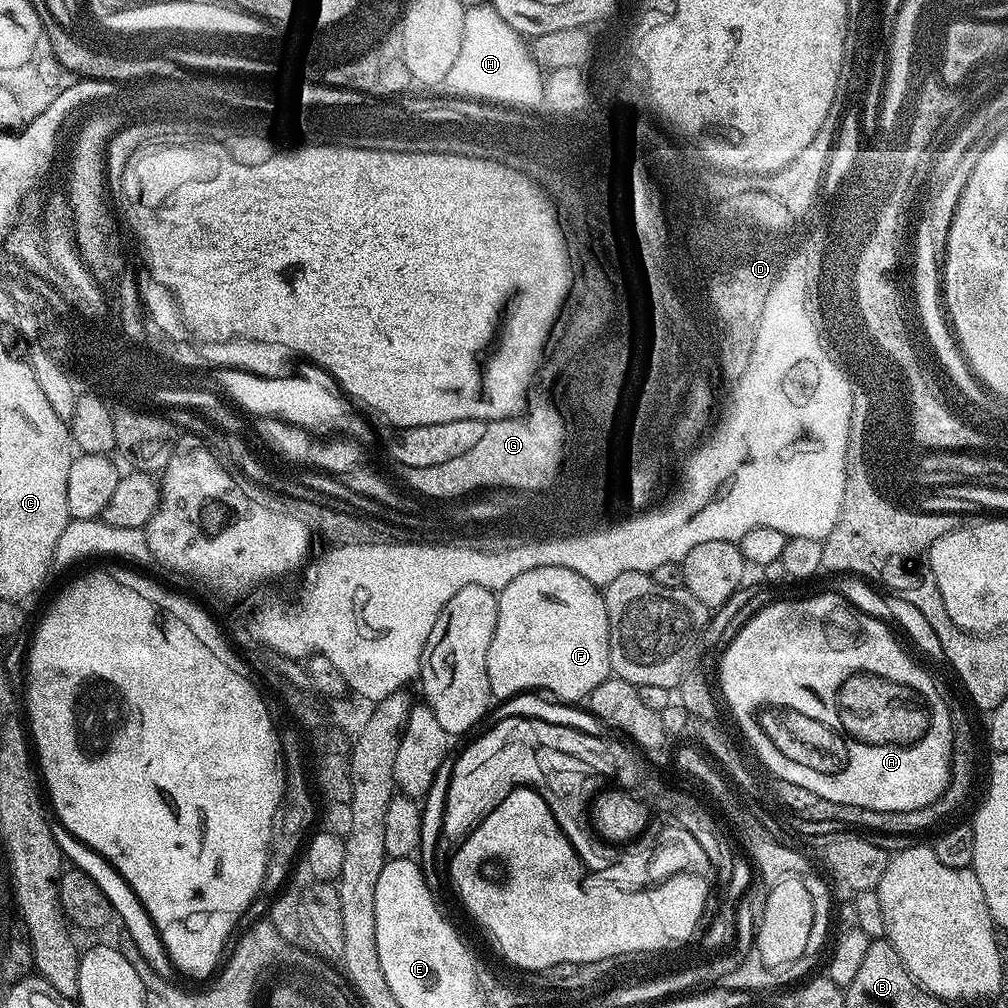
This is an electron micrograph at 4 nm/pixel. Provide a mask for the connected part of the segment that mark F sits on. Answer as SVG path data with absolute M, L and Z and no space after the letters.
M562 566L518 574L498 593L498 622L486 666L497 701L531 688L553 692L560 700L583 701L612 672L603 591Z

